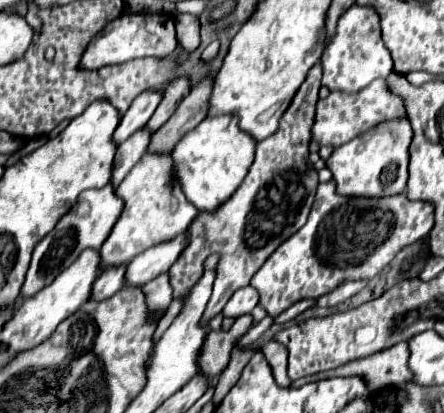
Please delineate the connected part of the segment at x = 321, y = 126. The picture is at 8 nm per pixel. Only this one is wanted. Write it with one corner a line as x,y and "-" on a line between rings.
376,79
374,83
370,83
370,87
364,87
358,95
332,91
326,99
318,99
316,117
312,125
312,139
318,141
320,145
340,147
378,123
384,123
390,119
404,119
404,117
406,117
404,99
390,89
388,79

